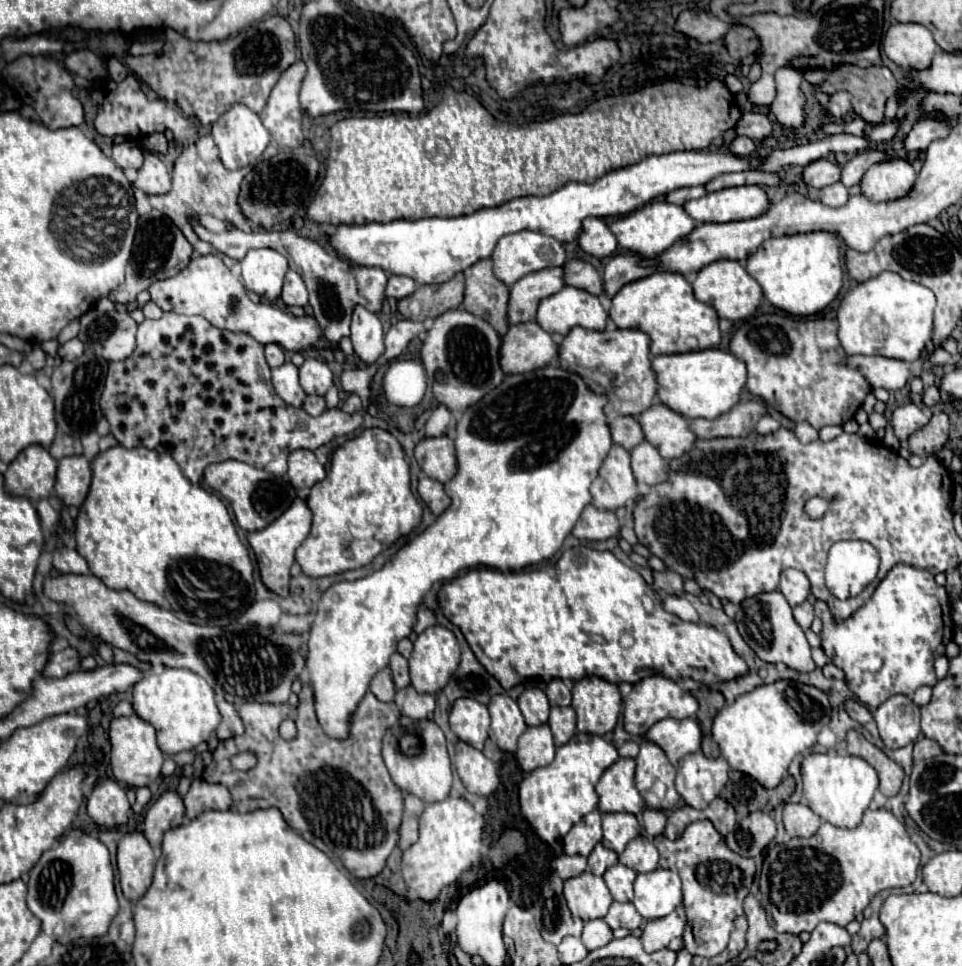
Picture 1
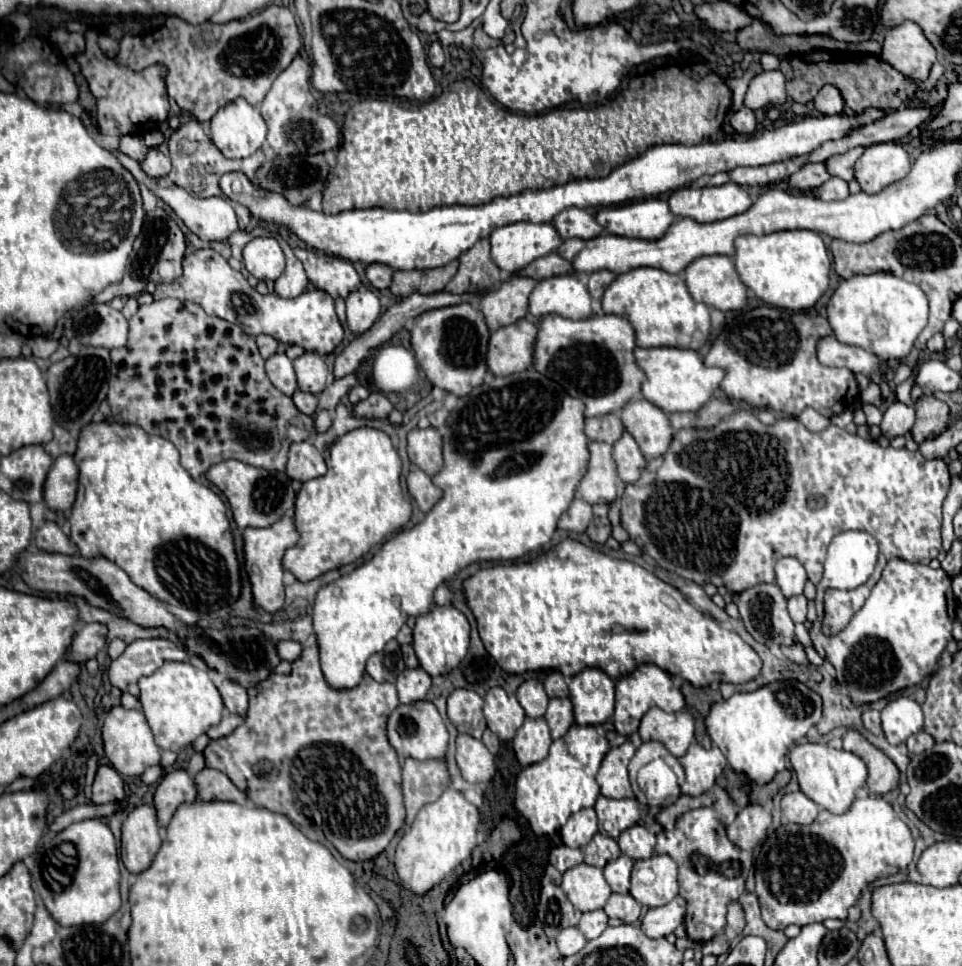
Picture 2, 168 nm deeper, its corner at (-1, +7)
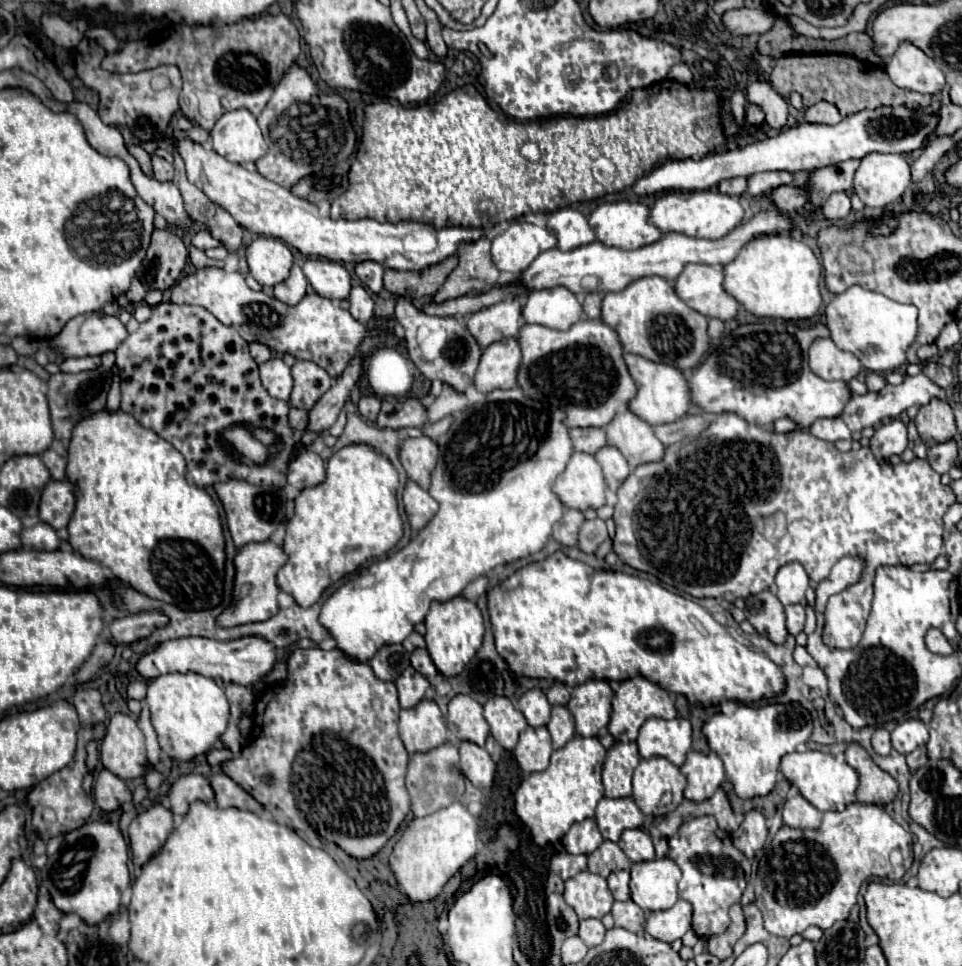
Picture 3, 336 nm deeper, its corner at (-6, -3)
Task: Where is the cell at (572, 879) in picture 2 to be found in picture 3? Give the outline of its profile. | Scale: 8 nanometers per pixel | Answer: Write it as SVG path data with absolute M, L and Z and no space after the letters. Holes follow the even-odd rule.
M580 872L566 880L564 900L580 918L602 918L614 902L606 878L592 872Z

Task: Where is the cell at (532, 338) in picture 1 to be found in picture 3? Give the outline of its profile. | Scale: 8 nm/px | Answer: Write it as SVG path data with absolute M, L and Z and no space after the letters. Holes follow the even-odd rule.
M514 338L498 340L482 352L478 372L474 374L474 388L482 394L494 388L514 388L520 366L520 346Z

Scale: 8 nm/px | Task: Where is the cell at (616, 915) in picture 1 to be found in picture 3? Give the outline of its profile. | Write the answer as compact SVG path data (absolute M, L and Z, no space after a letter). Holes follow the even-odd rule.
M632 900L614 902L612 916L614 916L614 924L628 932L640 932L644 926L644 912Z

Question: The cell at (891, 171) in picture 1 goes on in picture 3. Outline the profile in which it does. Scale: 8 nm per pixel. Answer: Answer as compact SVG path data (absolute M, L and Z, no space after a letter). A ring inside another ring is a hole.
M872 152L860 160L854 174L854 192L872 210L896 202L910 186L910 164L902 154Z

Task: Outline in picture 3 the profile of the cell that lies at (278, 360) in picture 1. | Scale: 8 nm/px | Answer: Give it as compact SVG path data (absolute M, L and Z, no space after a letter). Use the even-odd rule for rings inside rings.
M252 342L252 344L250 344L250 356L254 356L254 360L256 360L258 364L262 364L262 362L266 362L266 360L272 358L270 348L266 348L264 344L258 344L258 342Z

